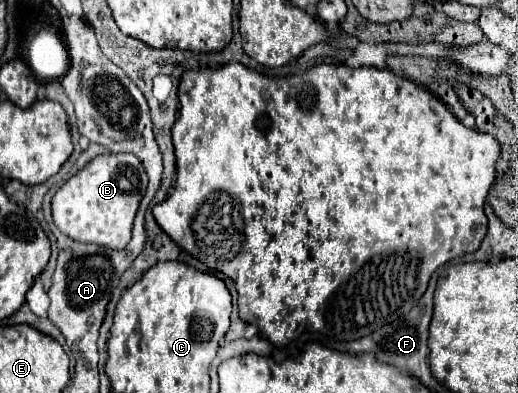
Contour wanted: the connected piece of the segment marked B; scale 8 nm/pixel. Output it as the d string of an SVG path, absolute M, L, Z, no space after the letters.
M129 152L95 156L83 170L69 178L53 196L55 226L77 242L91 242L123 250L131 240L131 228L147 190L147 174L137 156Z

